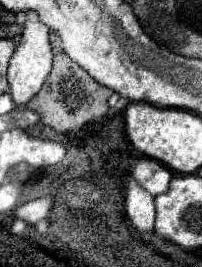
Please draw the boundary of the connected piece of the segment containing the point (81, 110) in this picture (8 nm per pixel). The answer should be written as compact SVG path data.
M52 32L50 36L52 48L54 48L54 68L50 76L46 78L42 90L26 104L32 112L40 116L40 124L46 128L52 128L58 134L70 134L78 132L90 122L96 122L108 114L108 98L114 90L98 84L82 66L78 66L74 60L68 58L68 54L62 50L60 36Z

